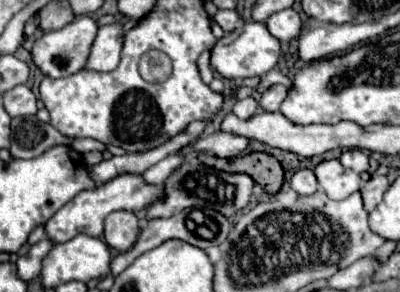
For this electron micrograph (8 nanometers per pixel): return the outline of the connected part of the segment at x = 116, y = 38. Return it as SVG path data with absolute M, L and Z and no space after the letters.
M122 23L100 27L96 41L92 45L92 53L88 57L86 69L100 71L100 73L116 69L120 63L122 47L124 47L124 35L126 33L124 33Z

